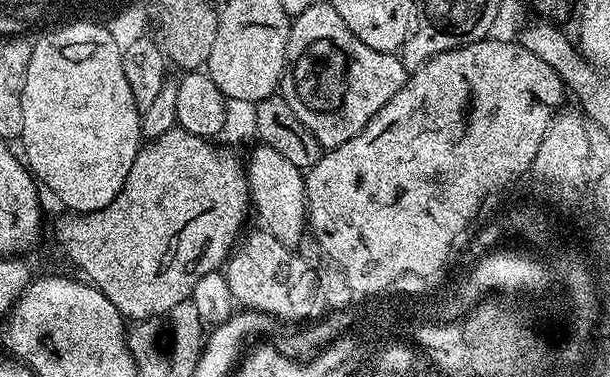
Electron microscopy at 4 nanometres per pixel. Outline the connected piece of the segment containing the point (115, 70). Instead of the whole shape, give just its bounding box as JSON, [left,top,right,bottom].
[21,21,141,213]

